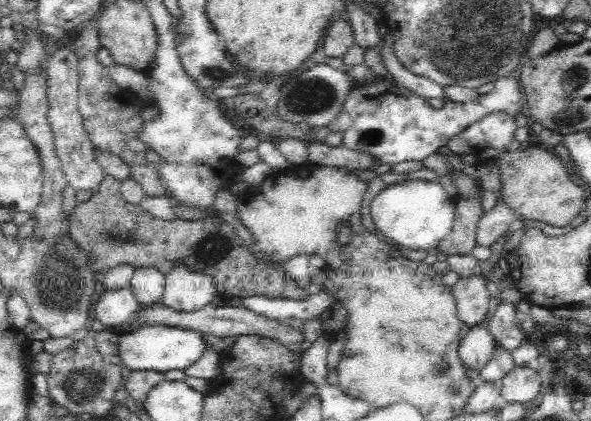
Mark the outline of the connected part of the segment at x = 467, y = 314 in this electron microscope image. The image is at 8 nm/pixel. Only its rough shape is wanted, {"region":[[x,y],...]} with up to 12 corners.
{"region":[[482,275],[453,287],[457,316],[469,327],[484,325],[489,302]]}

